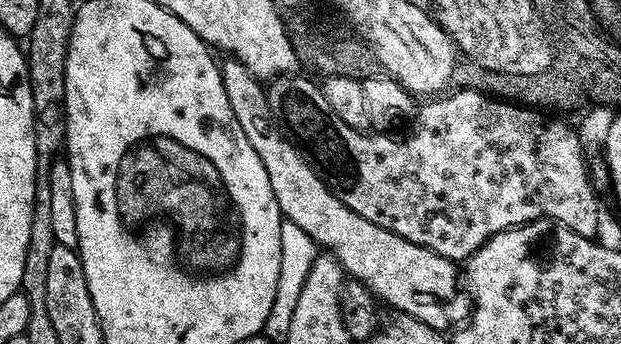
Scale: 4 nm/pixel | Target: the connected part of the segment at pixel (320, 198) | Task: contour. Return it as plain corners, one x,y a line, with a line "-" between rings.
234,58
224,60
225,62
220,63
221,79
224,91
227,92
228,103
231,104
235,120
239,121
244,136
250,141
251,148
255,150
267,171
267,178
282,217
308,234
309,214
341,214
341,210
346,210
347,206
330,192
325,182
320,180
318,174
299,156
298,150
285,138
285,134
274,121
264,85
242,62

